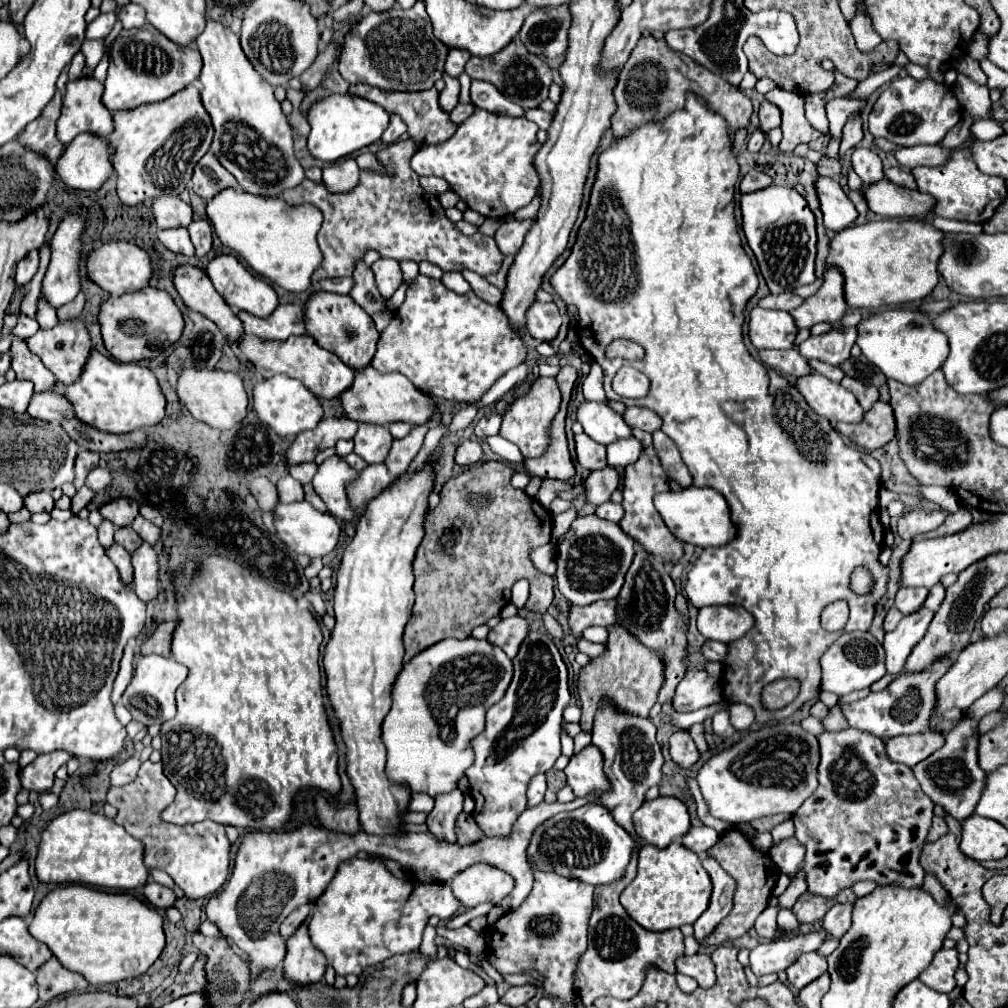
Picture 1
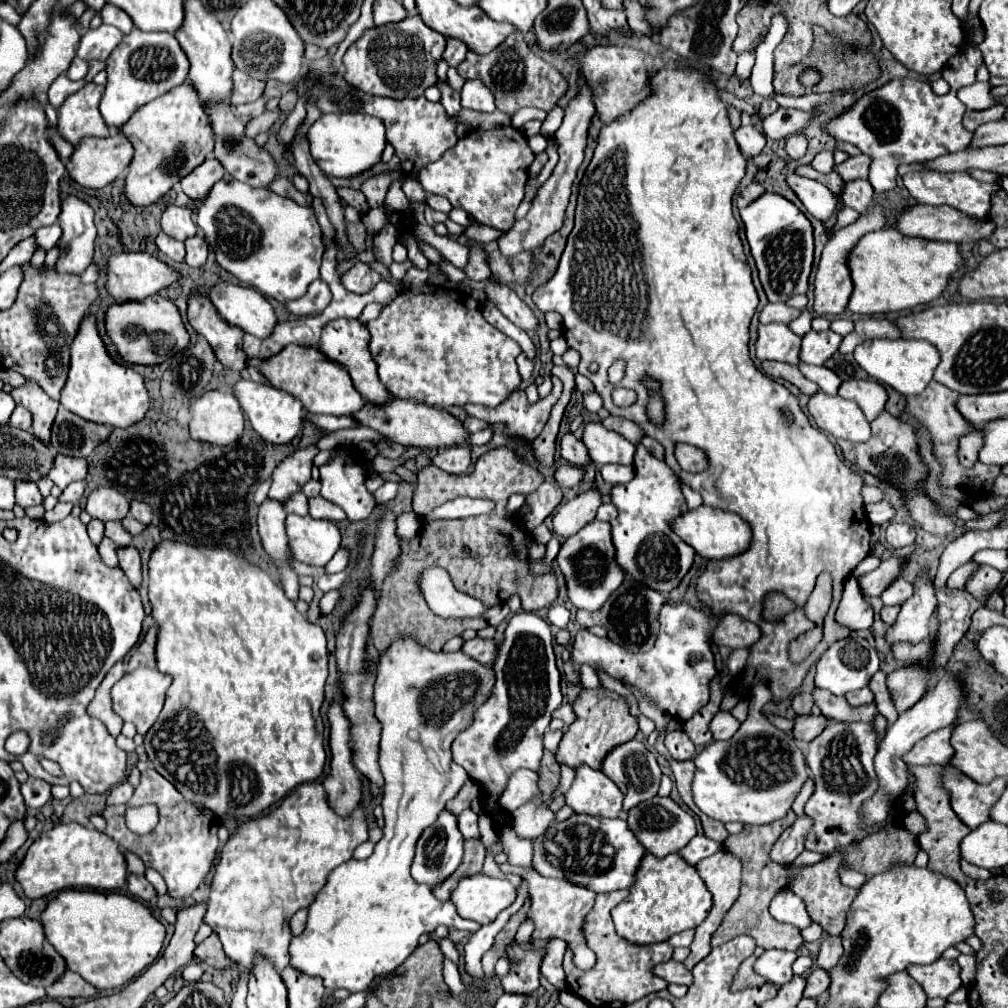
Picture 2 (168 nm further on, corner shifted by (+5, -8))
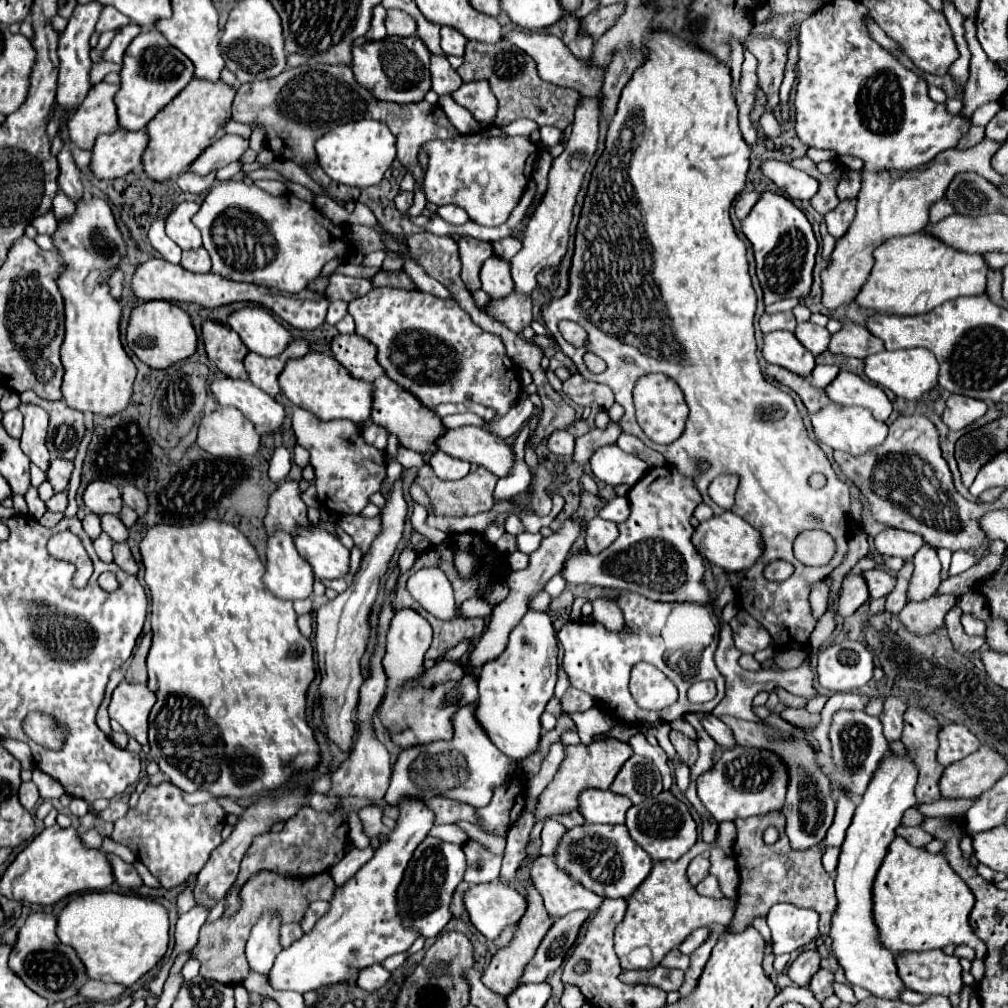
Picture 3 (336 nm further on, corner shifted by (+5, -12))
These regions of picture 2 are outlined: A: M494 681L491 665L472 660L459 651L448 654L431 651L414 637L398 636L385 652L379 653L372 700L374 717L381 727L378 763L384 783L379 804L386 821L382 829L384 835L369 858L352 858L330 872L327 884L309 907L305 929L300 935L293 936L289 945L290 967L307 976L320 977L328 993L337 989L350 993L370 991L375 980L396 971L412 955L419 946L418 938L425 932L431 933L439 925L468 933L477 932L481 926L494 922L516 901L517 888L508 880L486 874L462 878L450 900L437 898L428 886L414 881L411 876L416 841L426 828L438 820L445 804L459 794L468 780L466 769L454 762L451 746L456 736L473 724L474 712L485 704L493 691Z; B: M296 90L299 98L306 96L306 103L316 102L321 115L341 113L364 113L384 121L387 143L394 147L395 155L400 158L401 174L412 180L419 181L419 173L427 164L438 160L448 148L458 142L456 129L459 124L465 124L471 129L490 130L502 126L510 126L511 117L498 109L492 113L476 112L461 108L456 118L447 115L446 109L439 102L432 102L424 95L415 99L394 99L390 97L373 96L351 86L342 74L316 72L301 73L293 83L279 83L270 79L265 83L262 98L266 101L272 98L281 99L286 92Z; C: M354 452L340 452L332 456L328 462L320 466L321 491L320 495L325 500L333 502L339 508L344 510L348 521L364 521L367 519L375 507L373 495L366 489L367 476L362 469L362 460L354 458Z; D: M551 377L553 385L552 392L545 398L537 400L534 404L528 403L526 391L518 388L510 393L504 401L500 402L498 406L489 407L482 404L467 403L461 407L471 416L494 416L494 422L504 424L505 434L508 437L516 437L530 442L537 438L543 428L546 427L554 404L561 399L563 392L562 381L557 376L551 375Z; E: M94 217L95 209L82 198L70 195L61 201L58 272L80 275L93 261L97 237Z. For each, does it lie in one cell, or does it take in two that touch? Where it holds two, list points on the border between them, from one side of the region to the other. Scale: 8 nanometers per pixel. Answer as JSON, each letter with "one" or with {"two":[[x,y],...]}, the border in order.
{"A":{"two":[[450,899],[455,910],[460,915],[472,919],[480,926]]},"B":"one","C":"one","D":"one","E":"one"}

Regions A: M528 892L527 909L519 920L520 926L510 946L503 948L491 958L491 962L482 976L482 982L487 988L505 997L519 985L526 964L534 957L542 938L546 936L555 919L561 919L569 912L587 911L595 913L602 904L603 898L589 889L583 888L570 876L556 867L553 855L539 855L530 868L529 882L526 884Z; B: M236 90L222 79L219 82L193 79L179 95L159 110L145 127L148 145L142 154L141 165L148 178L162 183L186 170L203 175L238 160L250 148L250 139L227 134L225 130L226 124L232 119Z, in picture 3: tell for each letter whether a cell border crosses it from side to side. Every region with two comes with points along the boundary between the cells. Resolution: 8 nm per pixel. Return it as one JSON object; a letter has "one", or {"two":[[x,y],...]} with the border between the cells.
{"A":{"two":[[529,881],[532,882],[533,887],[541,898],[546,912],[554,919]]},"B":{"two":[[226,134],[214,141],[192,163],[189,169]]}}

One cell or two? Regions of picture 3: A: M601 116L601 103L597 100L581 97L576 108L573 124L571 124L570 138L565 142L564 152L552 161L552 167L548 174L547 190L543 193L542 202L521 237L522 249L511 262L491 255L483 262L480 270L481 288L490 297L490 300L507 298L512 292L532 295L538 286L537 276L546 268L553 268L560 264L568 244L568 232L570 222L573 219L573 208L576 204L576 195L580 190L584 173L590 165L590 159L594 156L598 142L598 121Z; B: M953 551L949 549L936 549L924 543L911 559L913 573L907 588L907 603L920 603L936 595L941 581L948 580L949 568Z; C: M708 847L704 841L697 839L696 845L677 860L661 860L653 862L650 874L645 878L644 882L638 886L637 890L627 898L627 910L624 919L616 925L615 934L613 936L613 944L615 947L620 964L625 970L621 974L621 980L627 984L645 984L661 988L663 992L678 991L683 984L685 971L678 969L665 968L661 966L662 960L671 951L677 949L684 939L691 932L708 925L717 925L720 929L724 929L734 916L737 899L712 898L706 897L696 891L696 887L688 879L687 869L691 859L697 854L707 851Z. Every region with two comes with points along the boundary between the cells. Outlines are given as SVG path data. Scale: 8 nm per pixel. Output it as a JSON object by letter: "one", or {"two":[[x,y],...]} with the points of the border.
{"A":{"two":[[510,262],[510,274],[515,291]]},"B":{"two":[[937,549],[940,565],[941,580]]},"C":{"two":[[660,965],[658,964],[648,969],[625,971]]}}

